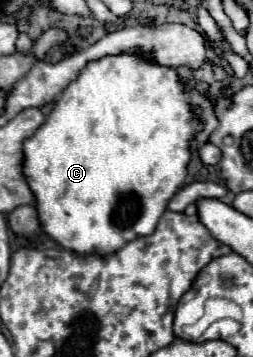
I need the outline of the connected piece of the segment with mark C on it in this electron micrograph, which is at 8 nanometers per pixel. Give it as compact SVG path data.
M121 54L121 56L105 56L103 60L97 60L93 64L87 64L79 78L75 82L71 82L65 92L61 94L61 98L55 102L53 110L49 112L45 124L23 142L23 176L35 196L35 204L37 204L37 218L41 224L41 232L45 236L49 236L51 240L55 240L63 250L75 252L81 258L87 256L111 256L117 250L121 250L127 242L143 238L143 236L151 236L161 214L167 208L169 198L183 186L185 176L187 176L187 164L191 160L191 150L189 150L189 142L191 138L201 130L201 122L195 120L191 116L191 108L183 98L185 92L185 84L177 78L173 68L165 68L165 66L157 66L151 64L147 60L141 60L141 56L133 56L133 54Z

